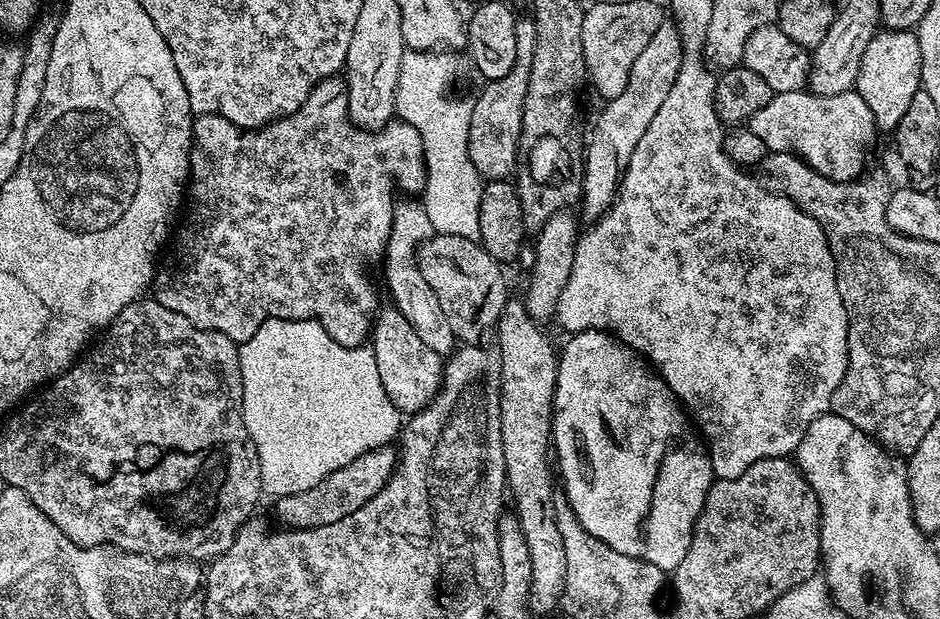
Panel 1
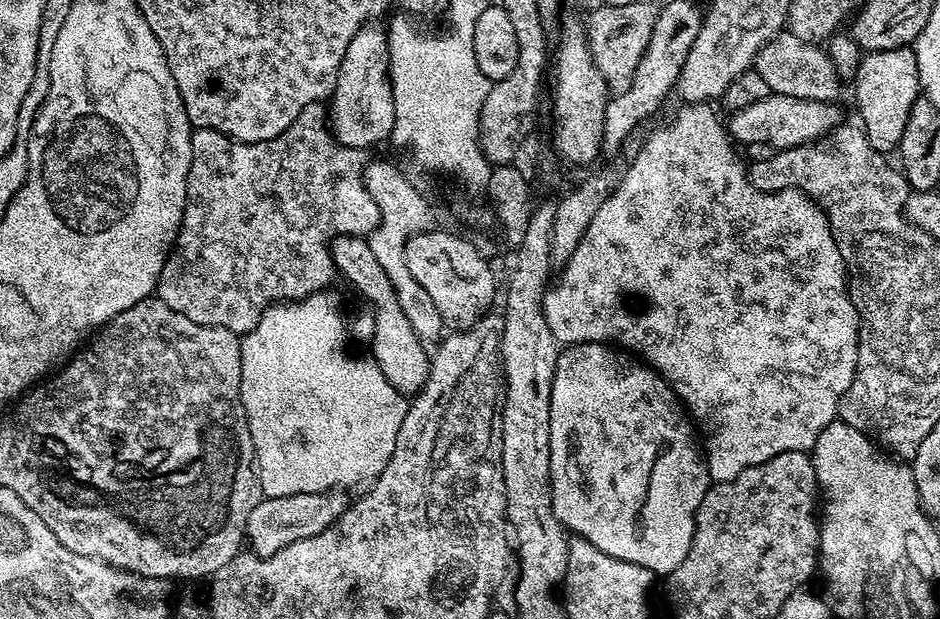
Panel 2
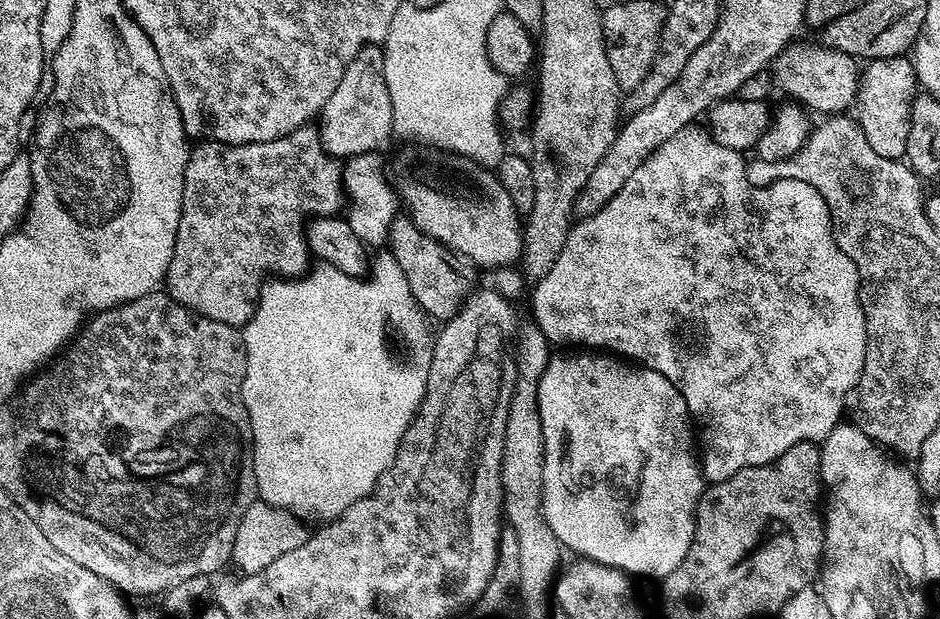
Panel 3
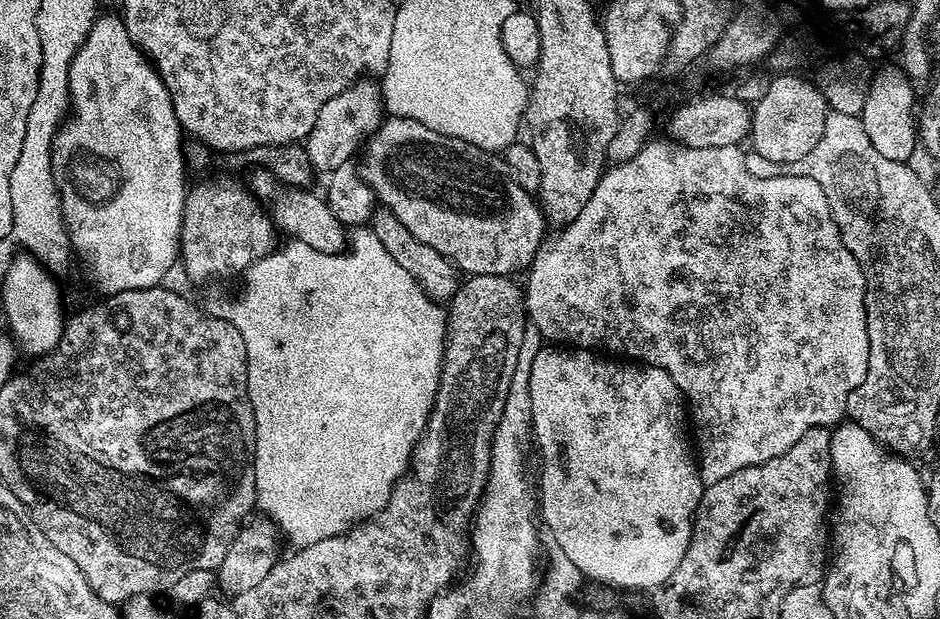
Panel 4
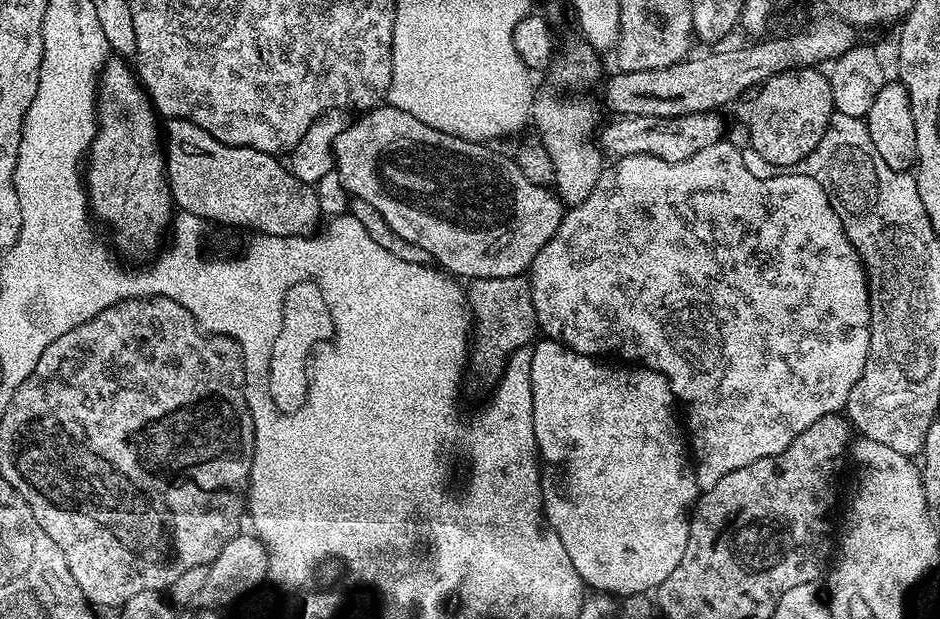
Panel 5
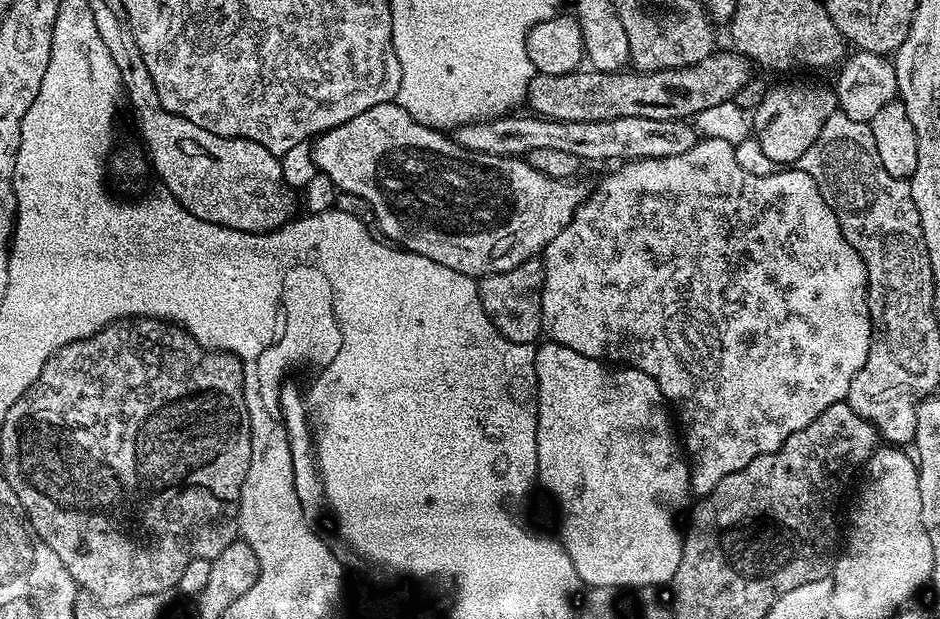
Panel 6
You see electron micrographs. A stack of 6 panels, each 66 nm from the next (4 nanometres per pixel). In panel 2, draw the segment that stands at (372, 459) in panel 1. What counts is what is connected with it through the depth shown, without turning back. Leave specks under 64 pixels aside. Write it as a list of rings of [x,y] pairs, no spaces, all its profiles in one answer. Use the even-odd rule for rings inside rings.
[[[345,489],[303,492],[302,494],[265,497],[251,510],[247,518],[245,539],[249,549],[257,556],[270,557],[291,542],[314,537],[329,528],[342,516],[350,503]]]

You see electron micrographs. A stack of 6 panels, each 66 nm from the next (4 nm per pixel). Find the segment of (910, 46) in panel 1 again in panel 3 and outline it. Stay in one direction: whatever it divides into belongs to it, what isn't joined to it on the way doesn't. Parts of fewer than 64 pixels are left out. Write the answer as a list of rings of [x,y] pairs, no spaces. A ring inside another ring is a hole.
[[[907,55],[894,58],[878,58],[869,60],[863,65],[860,73],[860,88],[856,92],[854,119],[860,125],[862,134],[866,134],[866,142],[881,158],[900,160],[906,150],[906,138],[910,138],[910,110],[918,95],[916,67],[912,65]]]

